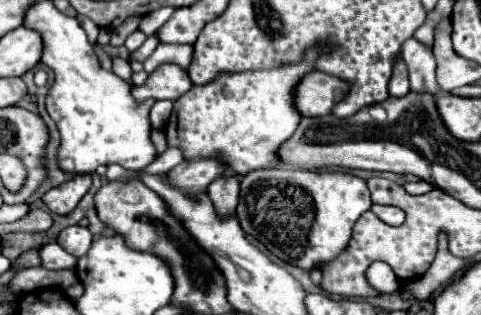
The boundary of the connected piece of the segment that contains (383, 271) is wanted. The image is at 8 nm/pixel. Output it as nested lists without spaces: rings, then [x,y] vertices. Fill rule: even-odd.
[[[372,263],[366,271],[366,277],[368,277],[370,285],[374,289],[378,289],[380,293],[392,293],[400,287],[398,277],[394,275],[394,271],[386,263]]]

